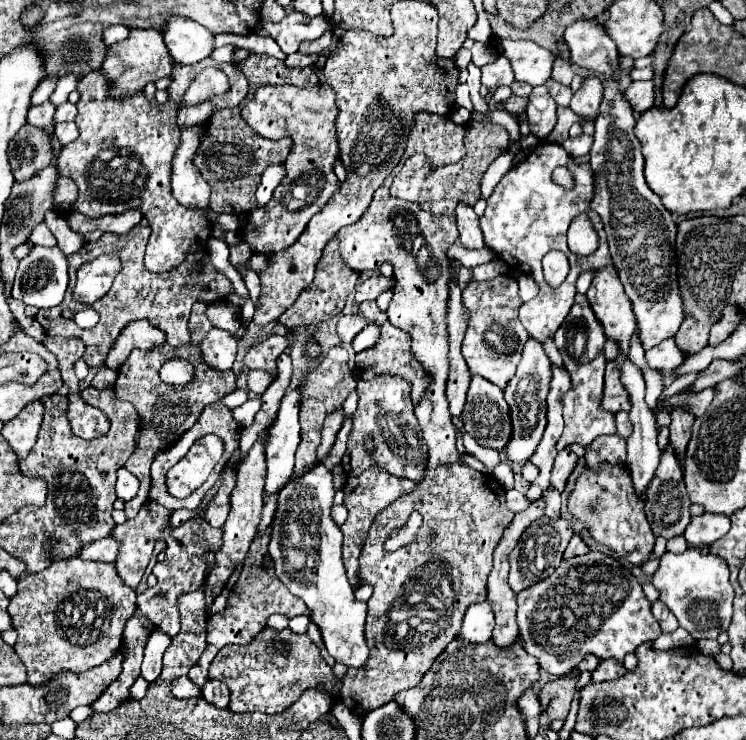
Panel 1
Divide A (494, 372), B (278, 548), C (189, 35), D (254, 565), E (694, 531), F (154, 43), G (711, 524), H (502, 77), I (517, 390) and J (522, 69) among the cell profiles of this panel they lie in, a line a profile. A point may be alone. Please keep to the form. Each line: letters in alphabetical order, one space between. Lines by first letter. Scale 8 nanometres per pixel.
A
B
C
D
E G
F
H
I
J

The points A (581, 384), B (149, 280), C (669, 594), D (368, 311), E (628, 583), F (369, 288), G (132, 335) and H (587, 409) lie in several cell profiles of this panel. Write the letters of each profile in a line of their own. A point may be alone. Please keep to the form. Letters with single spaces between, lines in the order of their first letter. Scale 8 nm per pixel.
A H
B
C
D
E
F
G

